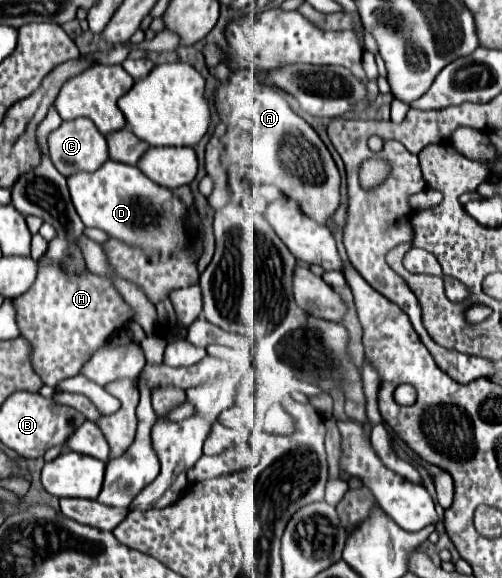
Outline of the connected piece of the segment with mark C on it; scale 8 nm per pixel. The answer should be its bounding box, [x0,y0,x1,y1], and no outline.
[48,119,110,177]

